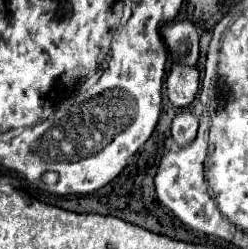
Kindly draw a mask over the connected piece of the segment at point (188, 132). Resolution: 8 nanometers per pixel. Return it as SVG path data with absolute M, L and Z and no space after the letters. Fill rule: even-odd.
M182 109L172 121L172 137L180 147L184 147L196 137L196 131L200 131L200 127L202 121L198 128L198 117L190 109Z

